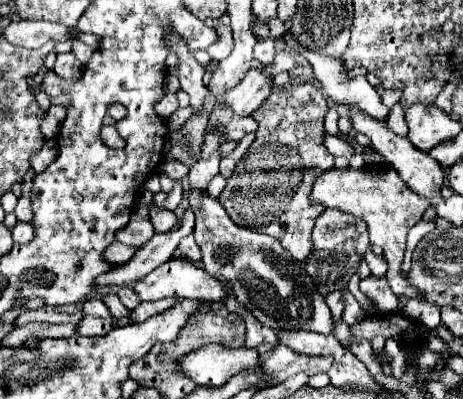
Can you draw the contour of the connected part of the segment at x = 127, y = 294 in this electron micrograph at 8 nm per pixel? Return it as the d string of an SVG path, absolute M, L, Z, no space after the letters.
M123 286L123 288L119 288L119 292L117 292L117 296L119 296L119 300L129 308L129 310L133 310L141 300L137 298L137 294L129 288L129 286Z

